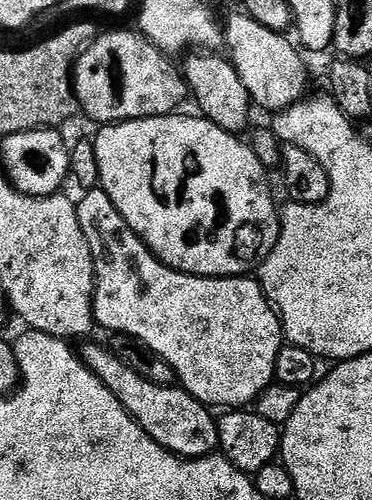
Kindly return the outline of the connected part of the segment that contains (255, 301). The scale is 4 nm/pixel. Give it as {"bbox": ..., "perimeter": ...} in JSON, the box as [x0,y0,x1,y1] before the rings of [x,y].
{"bbox":[77,186,285,410],"perimeter":[[[94,186],[83,197],[77,200],[77,218],[80,220],[81,230],[88,239],[89,250],[95,259],[95,297],[94,297],[94,323],[101,329],[108,328],[111,334],[122,334],[134,338],[146,351],[154,352],[159,359],[171,367],[174,379],[193,398],[206,404],[212,410],[243,410],[254,405],[259,397],[276,383],[275,367],[277,366],[277,354],[285,346],[283,335],[283,321],[279,319],[274,304],[263,292],[263,286],[258,279],[250,275],[245,276],[191,276],[188,272],[178,272],[163,263],[140,238],[134,230],[124,222],[122,214],[117,206],[109,198],[109,194],[102,186]]]}

